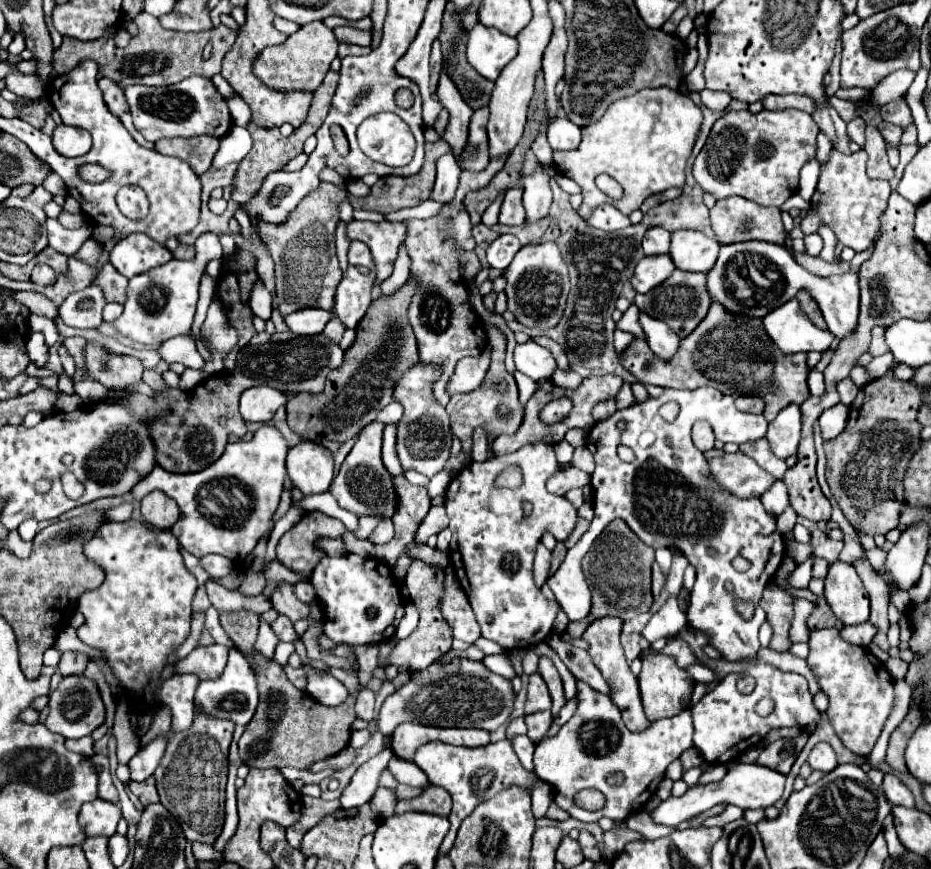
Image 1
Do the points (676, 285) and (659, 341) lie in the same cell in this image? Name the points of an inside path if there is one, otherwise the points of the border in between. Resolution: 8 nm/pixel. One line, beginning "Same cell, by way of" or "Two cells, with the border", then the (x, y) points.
Two cells, with the border (640, 311), (647, 312), (649, 316), (665, 322), (671, 330), (675, 331), (675, 334), (680, 339)

